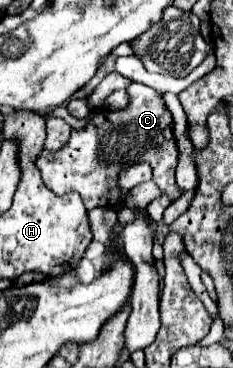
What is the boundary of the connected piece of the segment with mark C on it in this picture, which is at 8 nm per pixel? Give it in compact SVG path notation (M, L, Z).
M132 82L128 86L128 94L130 104L126 110L94 112L94 118L84 130L72 130L70 142L62 150L42 150L38 154L36 166L48 190L52 190L54 194L64 194L70 190L78 192L84 200L86 210L92 210L96 206L110 206L114 198L116 204L120 204L120 188L114 182L114 178L118 178L120 170L128 168L130 164L148 162L154 168L154 182L162 192L170 196L170 200L176 200L182 194L174 180L176 144L170 132L172 118L168 114L164 100L158 98L156 90L138 82Z

